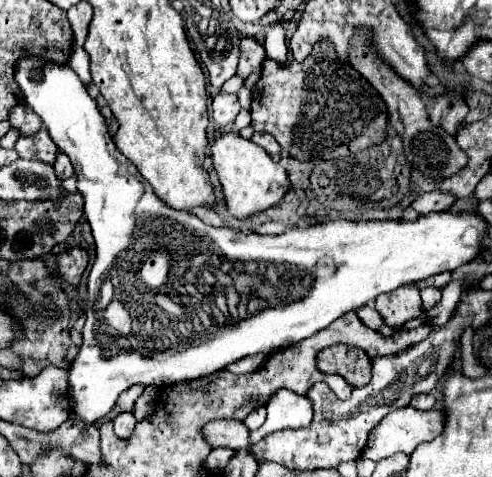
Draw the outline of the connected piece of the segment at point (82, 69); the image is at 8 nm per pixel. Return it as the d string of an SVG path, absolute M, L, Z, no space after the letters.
M75 48L71 58L69 58L69 68L73 68L73 72L79 76L79 80L83 82L83 86L89 88L91 80L91 70L89 70L89 54L83 48Z

